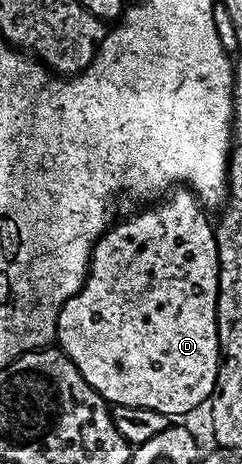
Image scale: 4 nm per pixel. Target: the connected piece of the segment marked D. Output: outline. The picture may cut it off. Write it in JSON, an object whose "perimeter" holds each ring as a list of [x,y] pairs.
{"perimeter":[[[169,191],[157,202],[153,208],[124,220],[121,224],[113,223],[105,230],[100,239],[92,248],[92,262],[88,270],[88,276],[84,279],[84,285],[70,297],[55,313],[56,340],[60,351],[64,352],[78,366],[78,374],[94,386],[94,390],[103,400],[112,406],[130,406],[131,408],[145,408],[154,410],[158,414],[166,414],[169,418],[184,416],[192,412],[200,403],[211,397],[218,370],[220,369],[220,347],[218,346],[218,326],[216,325],[216,299],[218,298],[218,278],[220,277],[220,263],[218,262],[218,250],[216,249],[216,234],[213,221],[208,221],[206,213],[200,209],[196,201],[197,193]]]}

